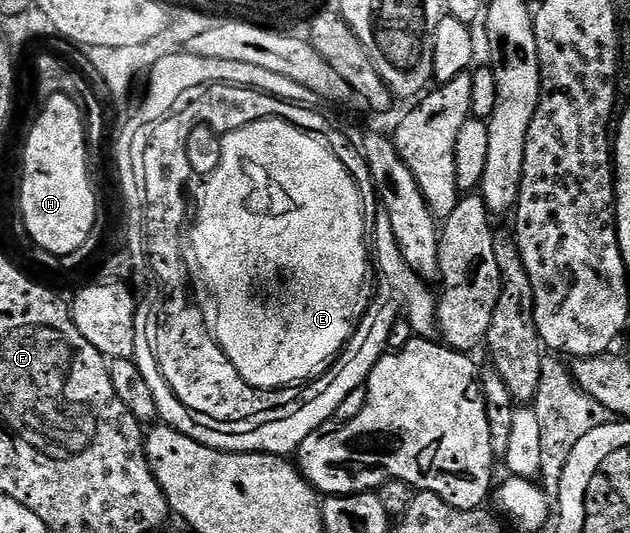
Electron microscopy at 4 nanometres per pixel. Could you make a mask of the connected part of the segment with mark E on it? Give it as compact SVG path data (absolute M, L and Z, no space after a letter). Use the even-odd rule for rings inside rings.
M261 118L260 120L251 119L251 122L242 123L241 126L232 125L231 127L227 127L226 139L226 142L216 144L216 157L212 160L212 166L214 168L208 171L198 183L196 183L197 181L193 183L193 186L195 185L194 202L192 198L192 222L194 218L194 227L191 230L189 227L188 230L188 250L192 255L193 265L196 267L197 281L199 278L202 281L203 288L206 289L206 303L203 301L200 306L200 314L204 319L205 329L208 331L209 337L215 338L218 341L220 349L228 356L228 360L232 360L236 372L240 372L240 376L248 385L254 386L258 390L274 390L309 383L311 380L318 378L323 367L338 358L343 351L343 347L349 341L351 334L355 331L356 323L360 318L360 308L358 310L358 305L362 302L362 289L366 286L366 262L360 256L366 250L366 218L362 215L362 209L364 209L362 197L356 188L356 180L352 180L348 168L344 168L344 164L340 164L340 160L333 154L328 136L320 136L316 132L309 131L308 128L300 128L294 124L288 124L288 120Z

